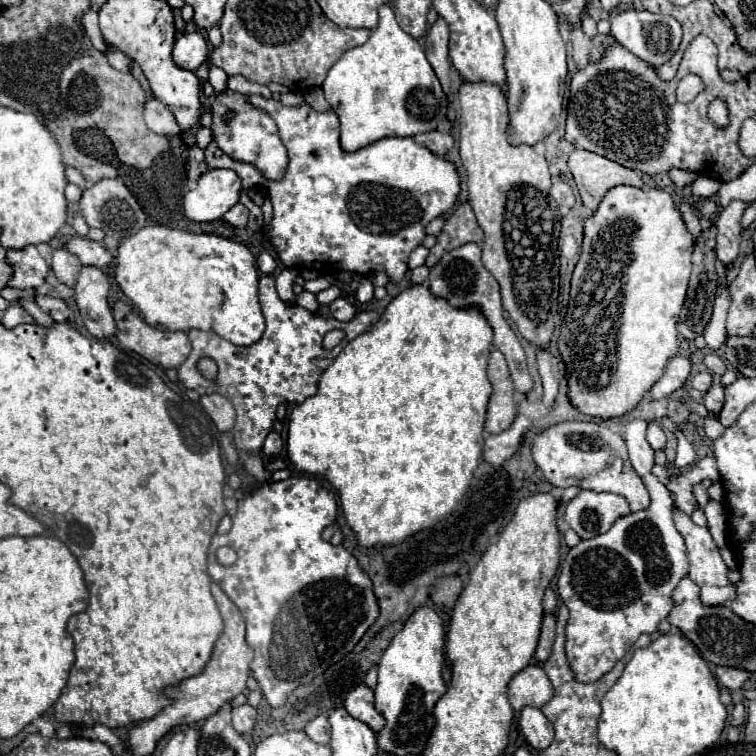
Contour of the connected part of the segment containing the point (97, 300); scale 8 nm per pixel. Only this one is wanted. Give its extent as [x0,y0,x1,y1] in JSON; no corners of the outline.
[76,266,116,338]

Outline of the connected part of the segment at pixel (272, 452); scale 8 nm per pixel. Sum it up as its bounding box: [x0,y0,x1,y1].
[262,432,282,456]

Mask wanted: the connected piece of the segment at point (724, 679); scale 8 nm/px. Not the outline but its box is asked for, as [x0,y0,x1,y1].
[714,666,748,690]

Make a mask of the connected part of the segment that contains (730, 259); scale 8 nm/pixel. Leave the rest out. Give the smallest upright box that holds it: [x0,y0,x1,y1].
[716,200,750,270]

